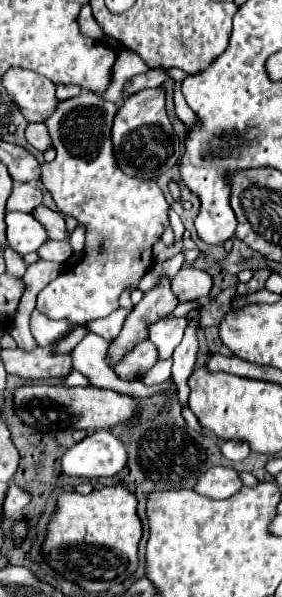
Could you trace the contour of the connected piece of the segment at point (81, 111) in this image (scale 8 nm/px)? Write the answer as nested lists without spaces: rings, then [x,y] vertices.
[[[81,93],[67,101],[61,101],[45,125],[49,129],[57,157],[53,163],[41,165],[43,185],[53,195],[57,209],[63,217],[75,217],[77,227],[85,229],[85,255],[73,265],[73,269],[63,271],[53,279],[37,297],[37,309],[49,319],[67,319],[71,323],[85,323],[91,319],[101,319],[117,309],[117,299],[125,289],[137,289],[143,275],[153,263],[153,245],[161,239],[169,225],[167,201],[155,181],[139,181],[127,177],[113,159],[111,147],[111,125],[117,113],[115,103],[103,101],[95,93]]]

